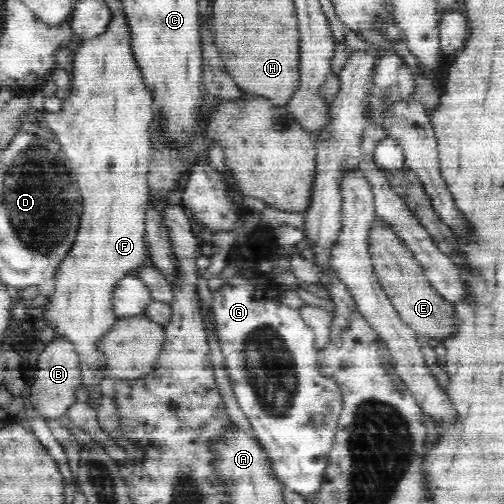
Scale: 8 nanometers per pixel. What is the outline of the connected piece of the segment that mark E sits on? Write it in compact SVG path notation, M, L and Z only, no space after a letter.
M374 224L370 252L374 256L376 276L389 297L391 304L399 317L408 325L416 336L423 339L443 339L443 344L459 333L461 320L457 316L456 306L448 303L430 284L426 278L423 266L415 254L391 230L380 228L381 224Z

